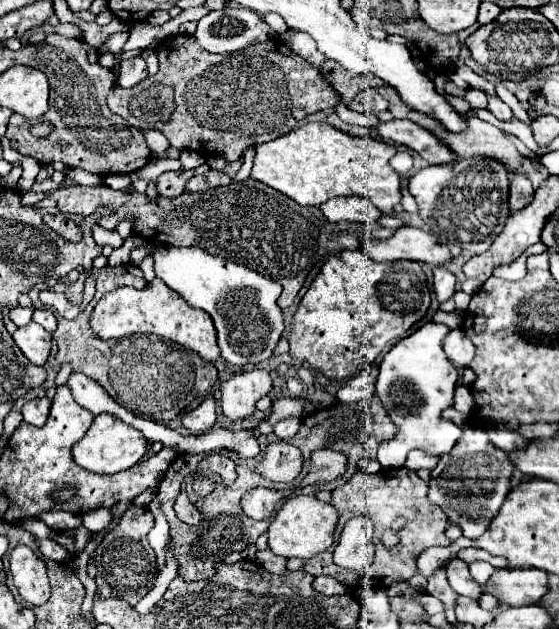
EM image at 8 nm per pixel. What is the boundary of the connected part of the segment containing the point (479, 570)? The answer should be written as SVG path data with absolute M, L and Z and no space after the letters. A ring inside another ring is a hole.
M475 561L469 564L469 571L473 579L482 587L484 593L488 592L487 581L495 568L485 561Z

